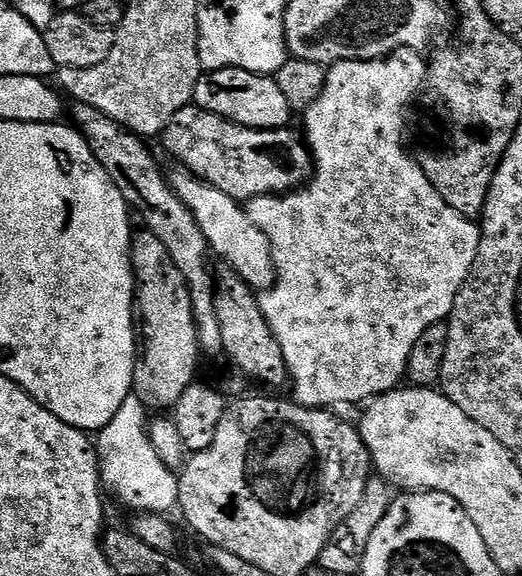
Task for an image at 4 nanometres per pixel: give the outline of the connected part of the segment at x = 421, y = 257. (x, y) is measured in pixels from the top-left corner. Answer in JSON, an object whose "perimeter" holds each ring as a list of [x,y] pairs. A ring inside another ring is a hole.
{"perimeter":[[[402,49],[396,50],[394,54],[388,54],[385,58],[375,58],[372,62],[331,63],[327,71],[327,83],[321,92],[321,96],[317,96],[317,100],[313,100],[313,104],[309,104],[309,108],[302,111],[301,114],[301,118],[303,118],[301,130],[305,135],[307,145],[311,147],[311,160],[313,163],[311,181],[306,186],[291,191],[290,194],[263,194],[259,198],[252,198],[250,202],[246,203],[245,209],[249,220],[253,220],[253,224],[257,224],[261,228],[261,232],[265,232],[265,236],[269,240],[271,251],[275,257],[275,285],[269,290],[262,291],[261,297],[259,298],[259,307],[269,324],[269,328],[273,328],[273,334],[277,336],[277,342],[281,344],[281,352],[285,356],[285,364],[287,365],[289,386],[290,389],[295,389],[293,398],[300,406],[306,406],[308,408],[335,408],[338,402],[360,402],[360,404],[363,404],[380,394],[386,394],[388,390],[396,389],[404,381],[407,373],[409,352],[413,352],[413,344],[417,344],[417,336],[421,336],[421,332],[425,332],[425,328],[429,328],[441,320],[450,319],[451,309],[455,307],[455,298],[459,294],[459,289],[467,283],[468,278],[471,277],[471,270],[475,267],[475,258],[479,255],[480,227],[472,219],[466,218],[464,214],[457,212],[453,208],[449,208],[449,204],[445,204],[441,192],[437,192],[437,188],[433,188],[429,176],[425,176],[425,172],[419,167],[418,162],[415,161],[409,146],[403,143],[403,129],[407,126],[407,109],[410,108],[411,101],[418,94],[420,97],[421,91],[424,89],[427,81],[427,62],[423,57],[424,55],[422,53]]]}

